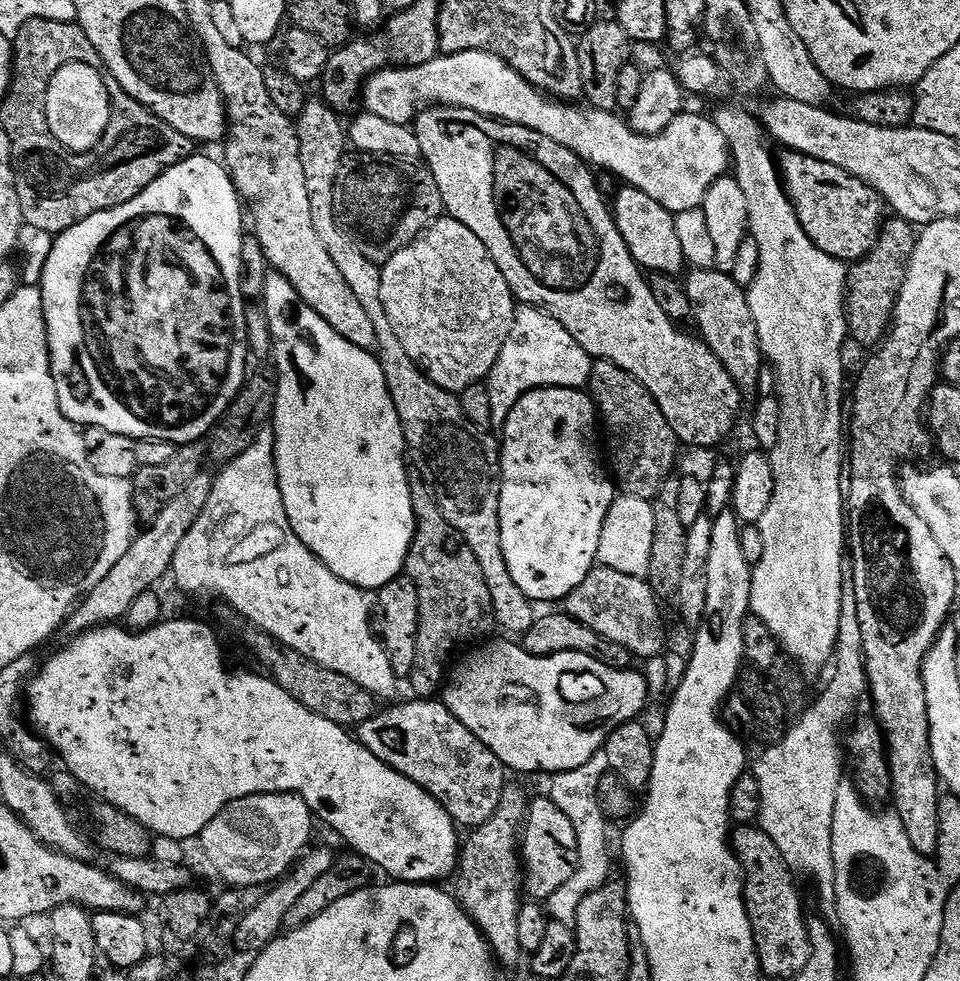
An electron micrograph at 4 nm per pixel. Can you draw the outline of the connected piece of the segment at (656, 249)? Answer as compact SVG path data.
M631 186L621 189L616 201L611 201L610 207L614 222L618 226L618 234L622 234L622 242L626 242L630 254L641 269L649 273L661 272L667 276L679 277L685 271L686 261L682 246L678 243L678 230L674 230L674 213L666 210L662 202L654 202L654 198L650 198L650 194L642 190Z

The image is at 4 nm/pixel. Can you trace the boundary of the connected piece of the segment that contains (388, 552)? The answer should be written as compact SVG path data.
M269 271L266 278L266 286L262 297L262 311L265 318L268 319L270 334L272 335L271 355L276 356L276 372L274 371L276 407L270 421L270 428L276 437L274 463L288 525L292 527L296 537L335 576L353 584L355 588L378 590L403 573L404 563L408 557L410 542L412 541L412 531L416 529L414 510L408 503L408 478L410 472L407 467L405 467L406 469L400 468L400 465L406 462L404 431L402 430L402 422L398 418L398 410L394 410L390 390L386 386L386 374L382 374L379 359L372 352L367 352L350 342L346 342L346 338L342 338L338 334L338 330L334 330L334 326L330 326L330 322L323 320L313 308L306 306L306 302L302 302L298 292L290 286L284 276L280 276L277 272Z

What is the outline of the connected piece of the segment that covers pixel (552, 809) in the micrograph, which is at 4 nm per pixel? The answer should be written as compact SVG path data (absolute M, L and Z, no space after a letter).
M550 798L533 799L522 824L523 891L527 895L529 892L533 901L547 902L572 876L577 860L576 835L566 816L554 806Z

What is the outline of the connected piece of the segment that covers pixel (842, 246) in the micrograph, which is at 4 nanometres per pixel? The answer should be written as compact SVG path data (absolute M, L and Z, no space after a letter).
M781 151L778 156L780 179L784 182L784 192L794 206L802 230L830 258L855 262L868 256L880 237L882 227L882 201L877 192L863 184L858 178L830 166L830 162L818 162L801 152Z

